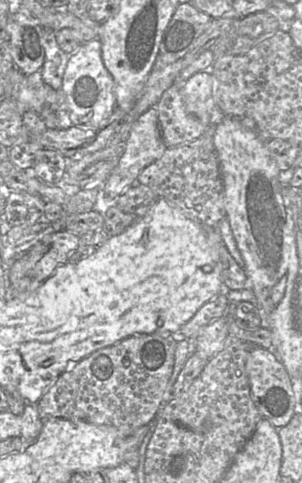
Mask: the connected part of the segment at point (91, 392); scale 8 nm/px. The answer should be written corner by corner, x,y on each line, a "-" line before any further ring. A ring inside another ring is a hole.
174,333
141,334
127,337
120,342
101,348
62,373
37,402
42,416
75,418
89,423
113,427
118,434
130,436
143,425
148,425
164,405
162,400
173,372
177,342

